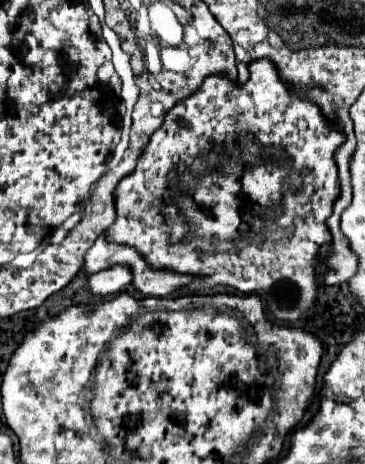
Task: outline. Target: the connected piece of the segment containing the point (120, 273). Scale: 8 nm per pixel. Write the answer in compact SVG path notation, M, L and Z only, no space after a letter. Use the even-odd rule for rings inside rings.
M113 266L111 270L101 270L99 274L87 280L87 290L95 298L115 296L131 282L131 274L123 270L123 266Z

